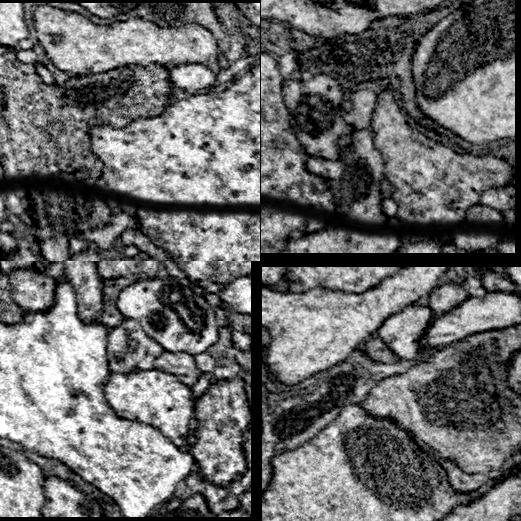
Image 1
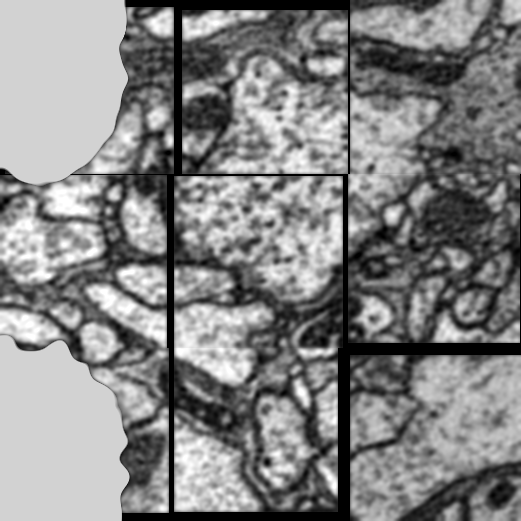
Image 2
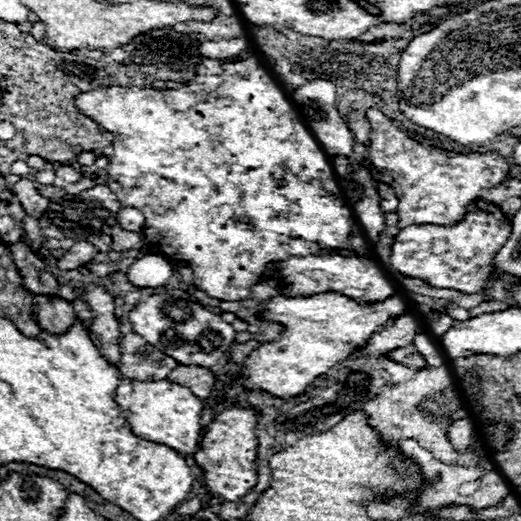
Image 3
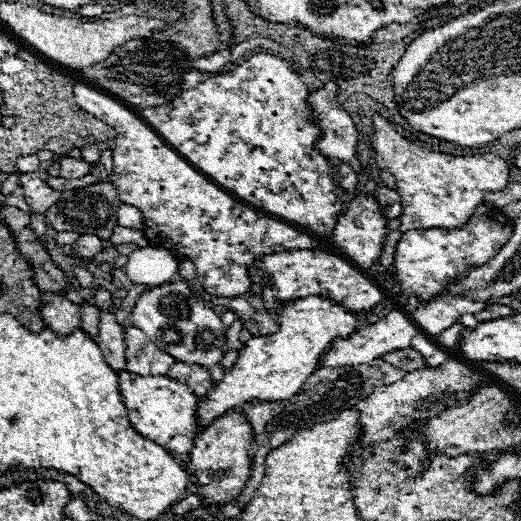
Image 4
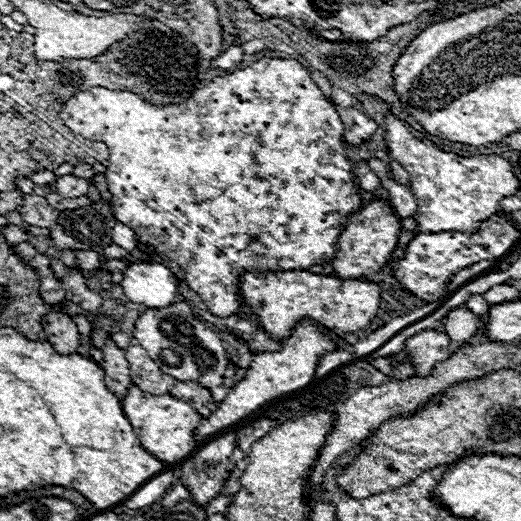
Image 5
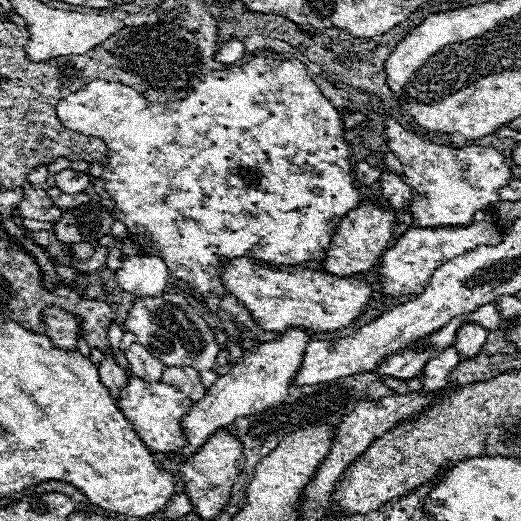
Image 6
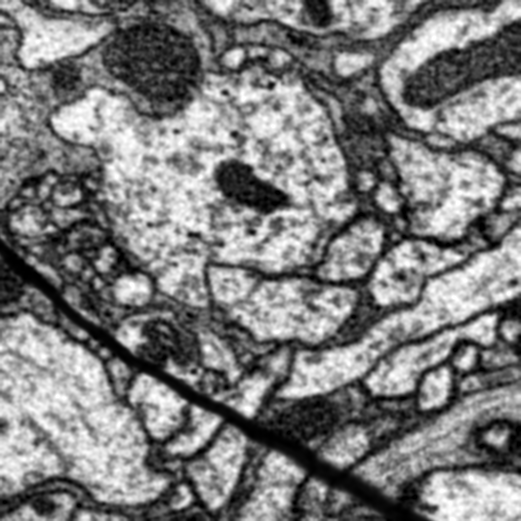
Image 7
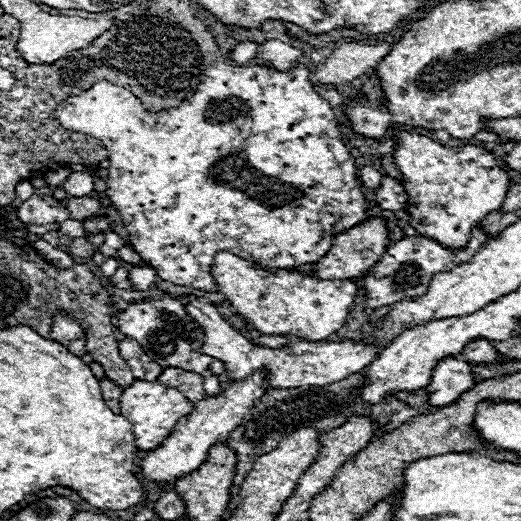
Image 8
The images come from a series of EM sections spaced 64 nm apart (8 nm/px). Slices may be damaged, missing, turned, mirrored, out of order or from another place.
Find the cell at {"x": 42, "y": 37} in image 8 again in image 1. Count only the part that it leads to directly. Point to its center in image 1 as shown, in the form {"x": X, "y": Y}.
{"x": 74, "y": 45}

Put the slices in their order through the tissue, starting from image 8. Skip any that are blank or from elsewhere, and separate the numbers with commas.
8, 7, 6, 5, 4, 3, 2, 1

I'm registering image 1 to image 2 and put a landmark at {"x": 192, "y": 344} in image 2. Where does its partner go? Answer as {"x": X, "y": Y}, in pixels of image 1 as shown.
{"x": 325, "y": 338}

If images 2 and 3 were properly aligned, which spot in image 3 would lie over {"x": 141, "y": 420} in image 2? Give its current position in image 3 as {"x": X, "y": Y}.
{"x": 387, "y": 421}

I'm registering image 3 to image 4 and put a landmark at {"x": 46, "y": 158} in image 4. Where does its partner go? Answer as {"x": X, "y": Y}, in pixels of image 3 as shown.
{"x": 43, "y": 166}

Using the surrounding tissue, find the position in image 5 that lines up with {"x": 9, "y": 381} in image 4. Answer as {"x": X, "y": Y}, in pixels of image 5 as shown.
{"x": 9, "y": 392}

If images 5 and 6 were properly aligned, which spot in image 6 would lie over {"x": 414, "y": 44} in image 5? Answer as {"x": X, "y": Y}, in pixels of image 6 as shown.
{"x": 412, "y": 40}

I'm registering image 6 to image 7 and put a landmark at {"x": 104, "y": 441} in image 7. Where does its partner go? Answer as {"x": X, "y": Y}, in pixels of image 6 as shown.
{"x": 99, "y": 448}

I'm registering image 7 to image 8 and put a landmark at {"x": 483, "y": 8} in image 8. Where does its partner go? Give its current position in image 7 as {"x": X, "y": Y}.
{"x": 480, "y": 12}

